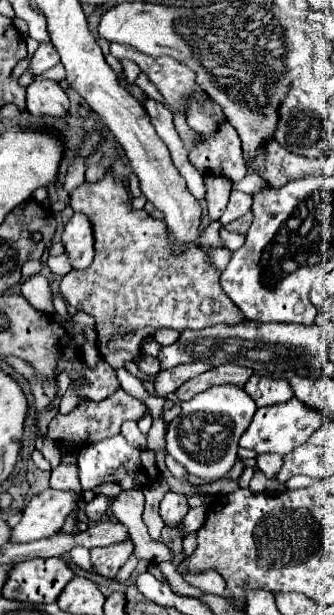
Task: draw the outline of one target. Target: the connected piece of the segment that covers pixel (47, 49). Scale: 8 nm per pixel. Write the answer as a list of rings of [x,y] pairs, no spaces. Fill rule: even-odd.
[[[39,44],[37,52],[31,58],[33,76],[37,76],[37,74],[41,74],[41,72],[45,72],[49,68],[53,68],[57,62],[59,62],[59,54],[53,48],[53,44]]]

